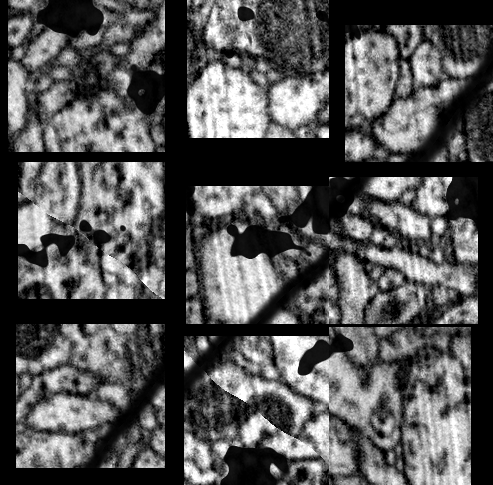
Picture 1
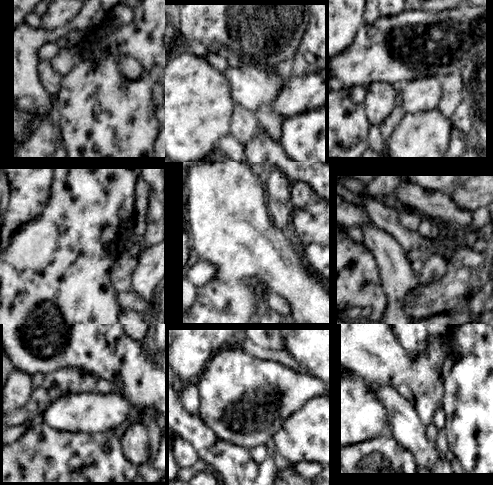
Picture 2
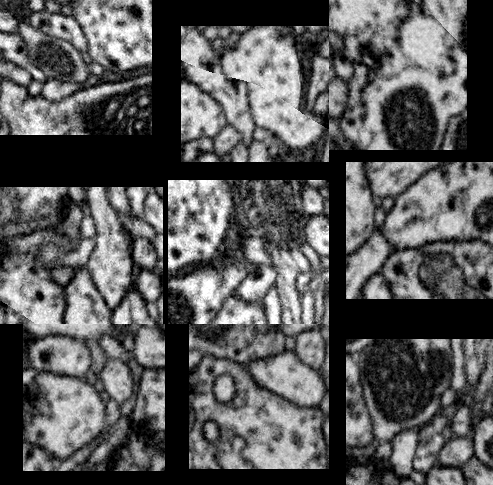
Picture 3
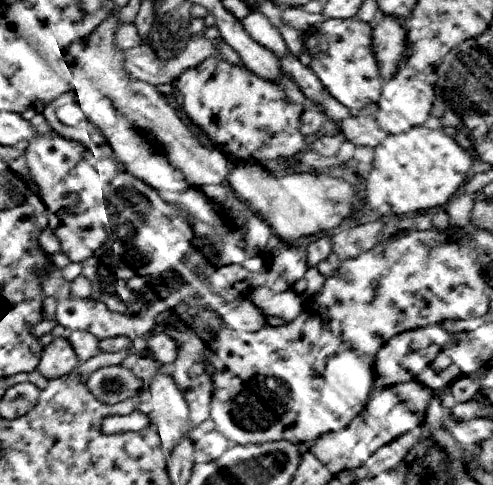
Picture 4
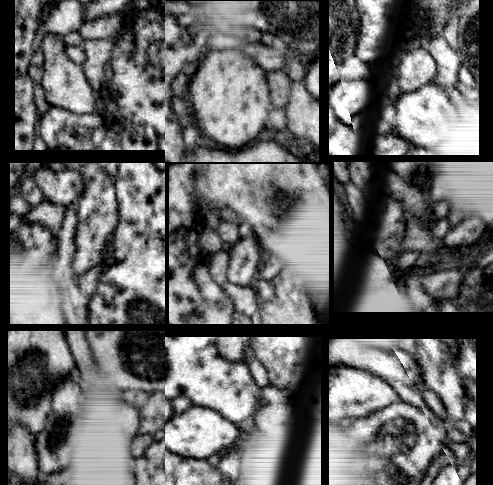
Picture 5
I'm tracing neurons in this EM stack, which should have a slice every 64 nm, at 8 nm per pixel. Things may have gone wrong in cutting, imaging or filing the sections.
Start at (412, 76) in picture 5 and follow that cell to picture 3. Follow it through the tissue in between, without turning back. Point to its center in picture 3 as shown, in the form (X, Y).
(59, 356)

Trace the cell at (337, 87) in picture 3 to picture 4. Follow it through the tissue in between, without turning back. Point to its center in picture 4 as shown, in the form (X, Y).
(248, 316)

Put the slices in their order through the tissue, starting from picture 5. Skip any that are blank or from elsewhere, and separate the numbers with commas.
5, 2, 1, 4, 3

